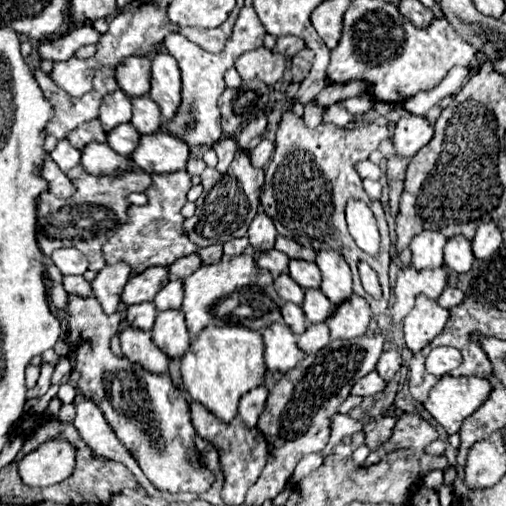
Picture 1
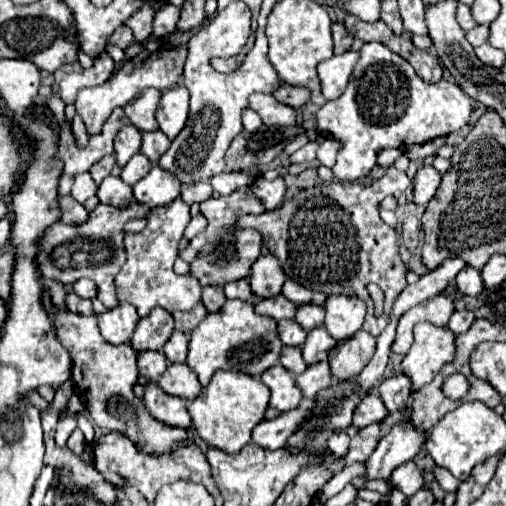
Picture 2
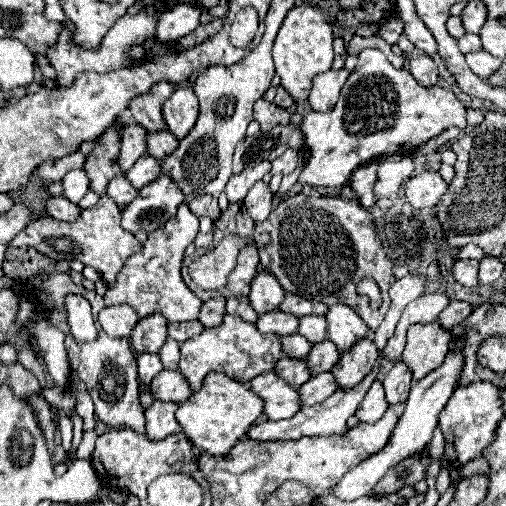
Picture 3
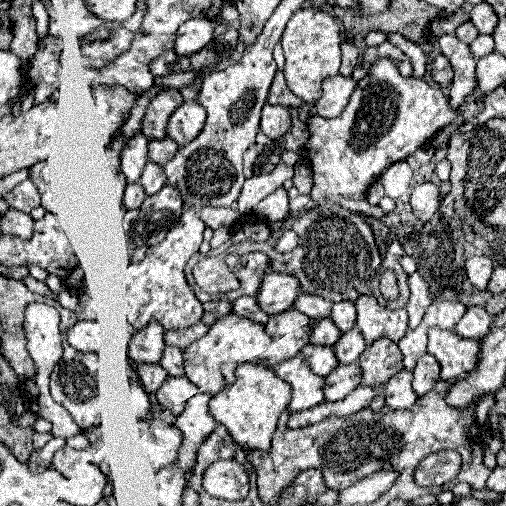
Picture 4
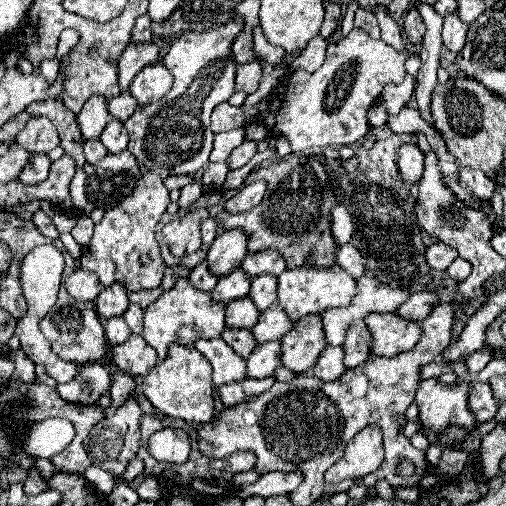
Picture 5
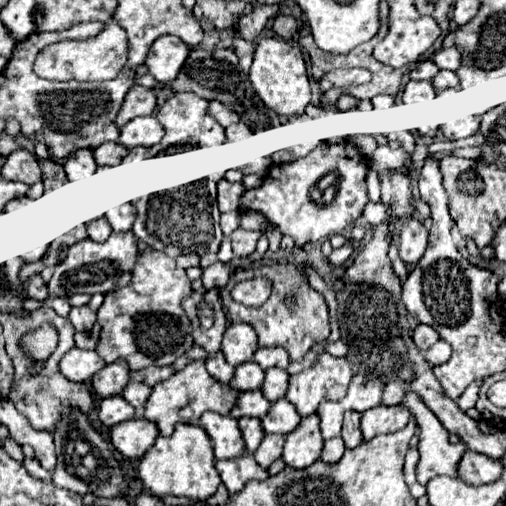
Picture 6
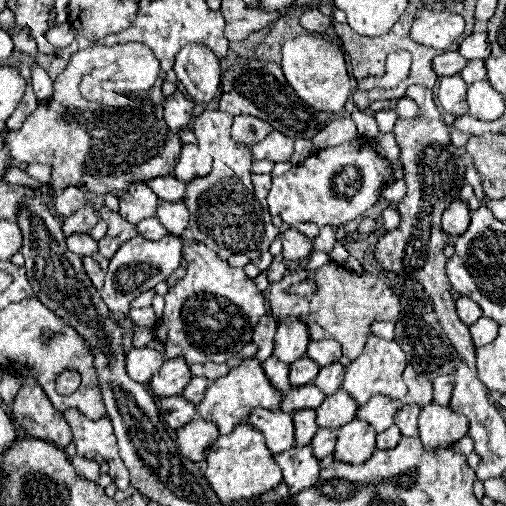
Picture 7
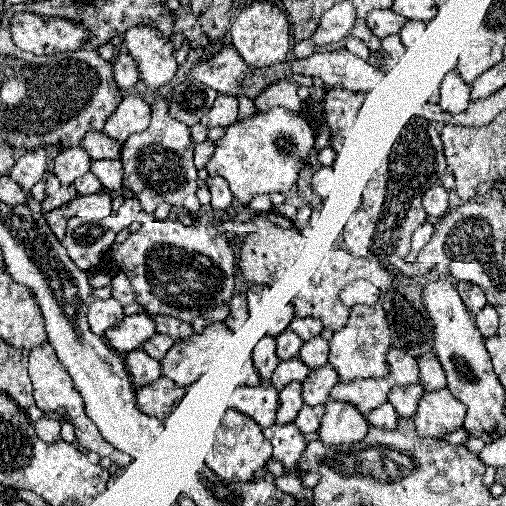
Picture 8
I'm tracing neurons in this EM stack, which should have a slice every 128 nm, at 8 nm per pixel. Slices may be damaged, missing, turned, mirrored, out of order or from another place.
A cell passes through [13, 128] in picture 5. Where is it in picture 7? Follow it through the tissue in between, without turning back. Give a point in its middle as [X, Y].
[4, 198]

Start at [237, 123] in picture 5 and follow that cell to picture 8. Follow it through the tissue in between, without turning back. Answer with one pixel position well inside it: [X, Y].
[203, 151]

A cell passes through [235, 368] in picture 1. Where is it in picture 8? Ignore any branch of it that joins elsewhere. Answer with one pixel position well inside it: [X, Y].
[252, 451]

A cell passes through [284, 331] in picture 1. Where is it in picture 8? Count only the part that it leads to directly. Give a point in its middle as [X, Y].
[262, 403]

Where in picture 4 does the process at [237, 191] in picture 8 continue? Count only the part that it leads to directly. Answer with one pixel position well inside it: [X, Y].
[386, 120]

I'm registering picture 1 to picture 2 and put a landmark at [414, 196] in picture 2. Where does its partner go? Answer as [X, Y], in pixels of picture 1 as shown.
[395, 153]

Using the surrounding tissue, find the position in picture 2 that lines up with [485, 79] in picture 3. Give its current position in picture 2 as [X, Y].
[488, 75]

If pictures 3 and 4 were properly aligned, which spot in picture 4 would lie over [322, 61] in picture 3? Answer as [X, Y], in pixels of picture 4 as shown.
[332, 59]

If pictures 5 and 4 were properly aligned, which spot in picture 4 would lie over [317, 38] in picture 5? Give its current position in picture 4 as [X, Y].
[333, 83]

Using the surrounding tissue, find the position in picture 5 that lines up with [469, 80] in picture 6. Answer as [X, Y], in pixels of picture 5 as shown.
[461, 7]

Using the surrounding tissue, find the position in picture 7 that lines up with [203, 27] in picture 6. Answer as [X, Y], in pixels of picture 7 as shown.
[230, 31]

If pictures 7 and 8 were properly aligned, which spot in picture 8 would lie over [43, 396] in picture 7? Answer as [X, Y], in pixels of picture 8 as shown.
[0, 346]

